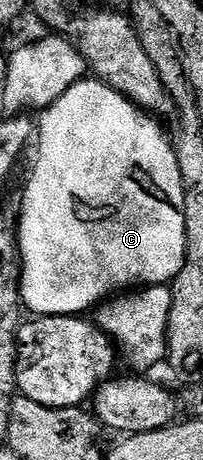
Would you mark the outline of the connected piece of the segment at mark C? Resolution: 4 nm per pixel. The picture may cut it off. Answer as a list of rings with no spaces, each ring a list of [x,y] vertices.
[[[97,79],[77,81],[56,103],[41,110],[36,125],[36,149],[38,158],[26,185],[26,194],[20,200],[18,214],[18,250],[22,252],[22,303],[31,314],[40,317],[73,317],[93,310],[99,303],[119,291],[130,291],[135,287],[166,285],[184,267],[186,258],[186,232],[184,231],[184,187],[180,179],[180,167],[176,163],[171,138],[153,121],[147,110],[139,109],[124,95],[117,93]]]

